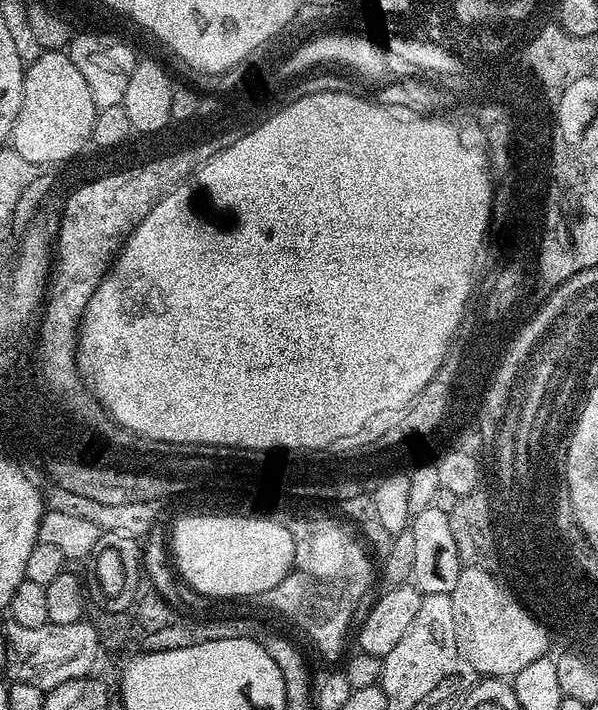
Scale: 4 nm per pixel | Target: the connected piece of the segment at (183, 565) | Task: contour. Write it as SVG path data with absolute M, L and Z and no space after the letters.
M193 514L185 515L184 518L185 520L178 521L176 529L170 532L170 548L171 551L176 551L176 564L180 567L181 574L188 579L189 586L204 596L245 596L245 598L251 598L261 592L271 591L274 586L283 584L284 577L293 571L294 561L298 556L296 551L297 537L289 529L288 533L284 524L263 524L258 518L204 518Z

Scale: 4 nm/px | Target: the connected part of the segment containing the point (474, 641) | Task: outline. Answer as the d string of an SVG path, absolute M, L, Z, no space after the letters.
M465 567L458 578L458 586L454 586L450 594L456 615L456 632L460 635L460 651L464 654L467 667L481 672L479 675L484 678L515 678L519 672L526 670L526 666L530 666L530 662L545 655L550 646L550 639L536 628L532 620L529 620L504 592L500 592L500 583L501 581L484 567Z

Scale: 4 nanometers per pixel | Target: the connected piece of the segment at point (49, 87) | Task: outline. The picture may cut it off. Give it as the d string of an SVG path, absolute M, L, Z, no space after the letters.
M44 50L27 65L24 73L24 97L18 110L18 118L12 127L11 147L27 162L38 164L63 165L63 160L76 156L92 139L92 127L96 121L98 109L94 98L90 98L90 86L86 86L86 78L78 74L78 66L60 50Z

